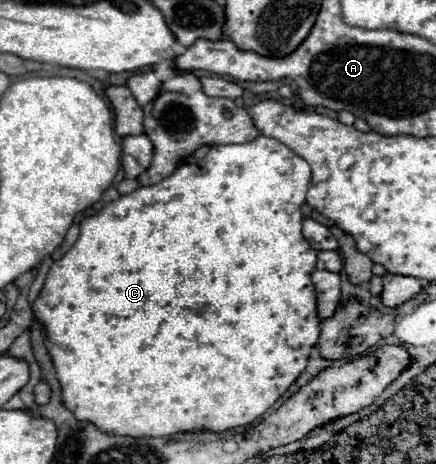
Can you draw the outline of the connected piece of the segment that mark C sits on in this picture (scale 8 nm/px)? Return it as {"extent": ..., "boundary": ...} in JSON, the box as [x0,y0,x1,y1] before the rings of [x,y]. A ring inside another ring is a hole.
{"extent":[33,137,321,437],"boundary":[[[257,137],[241,145],[213,145],[199,163],[179,165],[157,185],[139,187],[129,195],[121,195],[117,201],[107,203],[97,215],[85,217],[79,225],[79,239],[63,259],[51,265],[45,285],[33,303],[33,313],[41,321],[45,335],[49,335],[49,353],[69,411],[73,411],[77,419],[95,423],[101,431],[133,437],[169,437],[179,431],[219,433],[249,425],[261,417],[307,367],[309,353],[319,339],[321,319],[317,315],[315,287],[311,283],[317,251],[301,233],[301,205],[305,201],[309,181],[311,167],[303,157],[295,155],[289,147],[275,139]]]}

